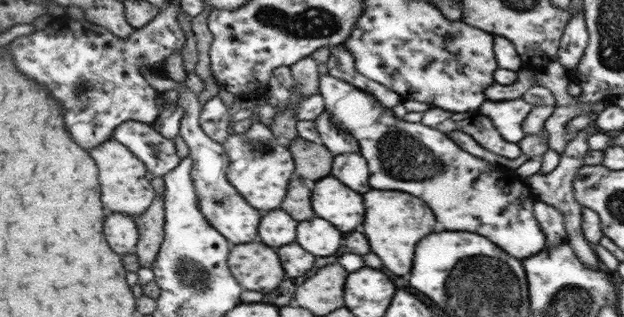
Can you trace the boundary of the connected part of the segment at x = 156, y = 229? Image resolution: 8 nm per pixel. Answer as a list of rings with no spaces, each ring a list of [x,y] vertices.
[[[155,196],[145,211],[133,218],[139,234],[133,253],[141,266],[150,268],[164,242],[164,197]]]

